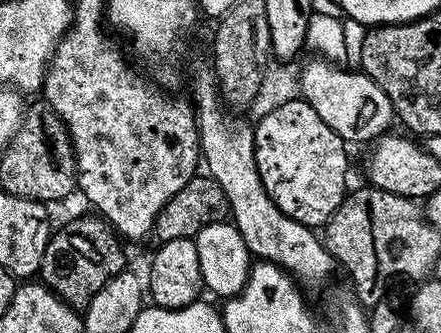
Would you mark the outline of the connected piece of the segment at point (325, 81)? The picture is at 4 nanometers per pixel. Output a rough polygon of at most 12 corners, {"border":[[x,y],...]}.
{"border":[[323,59],[300,69],[301,100],[343,141],[395,124],[368,74]]}

